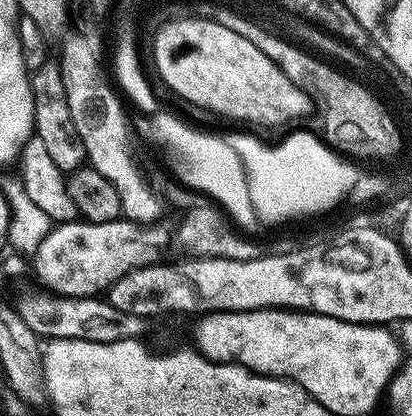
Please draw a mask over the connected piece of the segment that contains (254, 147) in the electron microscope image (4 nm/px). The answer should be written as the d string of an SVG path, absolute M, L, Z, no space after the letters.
M295 132L289 135L283 142L279 143L277 146L267 146L263 144L261 141L247 136L245 134L227 134L224 137L225 141L237 154L239 154L239 158L241 158L244 164L244 170L247 172L248 176L248 184L249 184L249 193L251 194L251 202L253 202L254 210L258 216L260 221L267 222L285 222L288 218L301 218L303 216L313 216L315 214L319 214L321 212L325 212L333 207L335 207L341 200L341 194L344 196L350 195L350 192L355 186L355 182L357 182L360 171L352 161L343 159L334 149L328 148L326 143L315 133L315 135L309 132Z

